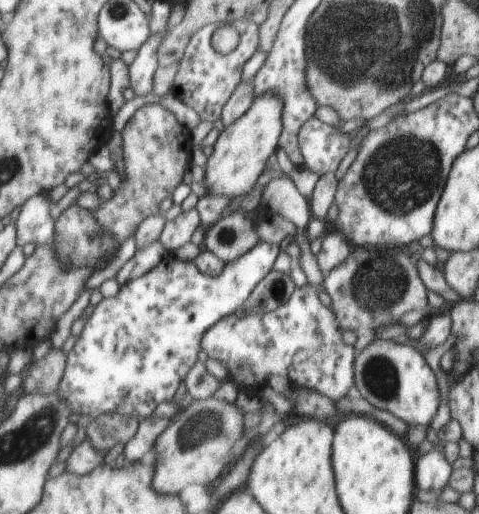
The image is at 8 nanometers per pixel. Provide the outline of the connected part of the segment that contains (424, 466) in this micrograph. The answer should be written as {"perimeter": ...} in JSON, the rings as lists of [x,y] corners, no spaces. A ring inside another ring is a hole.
{"perimeter":[[[432,448],[425,454],[418,455],[418,491],[442,489],[450,479],[450,465],[444,459],[442,451]]]}

